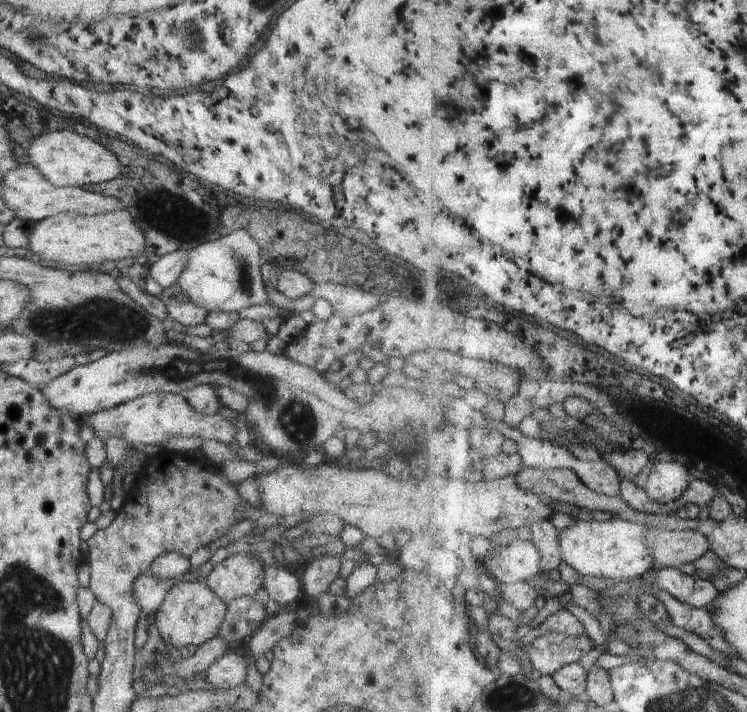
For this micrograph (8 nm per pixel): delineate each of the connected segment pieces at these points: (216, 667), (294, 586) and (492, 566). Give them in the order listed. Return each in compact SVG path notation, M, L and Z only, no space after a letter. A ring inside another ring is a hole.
M228 652L218 658L208 670L204 678L214 688L229 689L246 683L246 655L244 653Z
M264 566L266 574L264 575L264 584L262 587L266 588L269 598L277 602L280 606L286 606L301 595L300 582L291 573L287 566Z
M514 538L508 546L500 546L482 563L483 569L501 585L536 579L542 568L542 552L532 541Z

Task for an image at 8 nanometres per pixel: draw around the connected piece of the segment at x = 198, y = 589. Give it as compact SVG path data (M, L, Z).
M204 580L184 581L173 586L166 594L155 612L154 624L166 645L179 648L192 644L199 647L217 636L226 611L227 604L206 586Z

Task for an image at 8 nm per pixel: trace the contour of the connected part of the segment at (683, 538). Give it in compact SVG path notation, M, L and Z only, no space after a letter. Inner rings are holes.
M655 529L648 537L657 567L678 568L682 564L695 563L712 550L711 541L699 530Z

